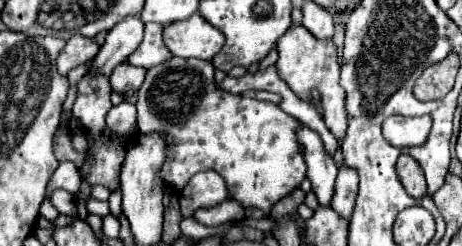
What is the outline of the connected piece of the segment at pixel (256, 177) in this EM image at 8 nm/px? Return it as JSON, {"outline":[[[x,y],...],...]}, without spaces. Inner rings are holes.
{"outline":[[[172,55],[162,65],[146,71],[146,79],[136,91],[136,97],[140,131],[144,135],[158,131],[164,139],[166,159],[162,165],[162,179],[174,189],[182,189],[194,173],[214,169],[224,177],[228,191],[236,201],[242,203],[242,207],[258,207],[268,215],[270,207],[294,191],[306,177],[306,163],[302,159],[300,143],[296,137],[300,121],[284,113],[280,105],[246,99],[242,95],[232,95],[220,89],[214,81],[214,67],[210,61]]]}

